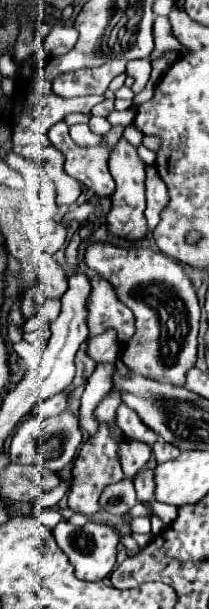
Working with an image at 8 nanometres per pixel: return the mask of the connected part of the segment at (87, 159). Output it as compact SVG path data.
M56 123L50 129L50 141L56 145L56 149L62 149L62 153L66 155L66 173L72 173L76 181L84 183L96 195L110 197L114 193L114 179L108 171L108 155L120 139L122 131L122 127L114 127L106 135L106 141L102 145L84 149L70 139L66 123Z

